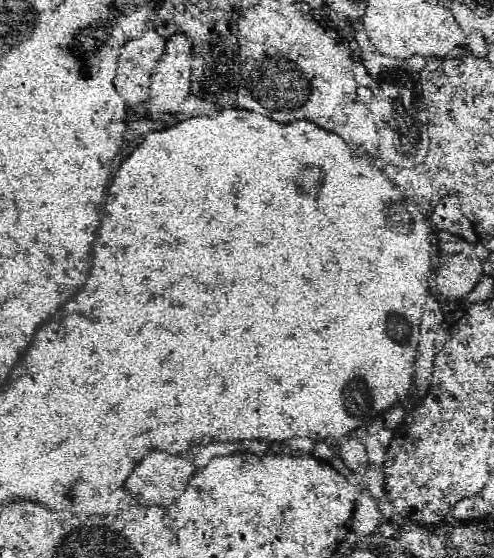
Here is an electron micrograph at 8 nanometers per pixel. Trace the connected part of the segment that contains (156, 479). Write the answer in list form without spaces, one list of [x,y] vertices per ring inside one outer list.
[[[150,449],[140,461],[136,461],[136,465],[132,467],[132,473],[128,473],[128,477],[124,479],[124,489],[132,497],[136,497],[138,503],[168,505],[182,495],[192,471],[194,471],[194,465],[186,461],[182,455],[168,453],[166,449]]]

